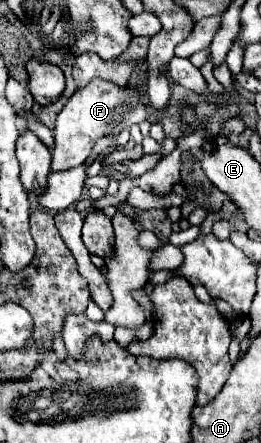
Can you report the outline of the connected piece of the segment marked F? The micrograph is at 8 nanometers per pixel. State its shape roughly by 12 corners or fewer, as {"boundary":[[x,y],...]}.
{"boundary":[[80,88],[56,118],[52,170],[148,118],[142,88]]}

